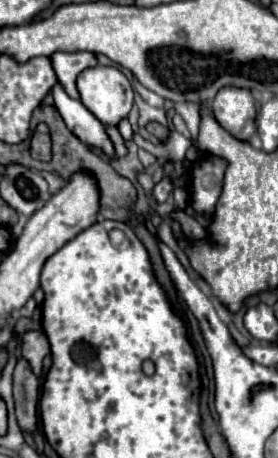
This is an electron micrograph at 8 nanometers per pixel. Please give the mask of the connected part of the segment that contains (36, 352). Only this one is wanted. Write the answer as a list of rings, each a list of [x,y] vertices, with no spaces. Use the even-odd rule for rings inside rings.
[[[26,332],[24,334],[24,344],[22,344],[22,356],[30,362],[34,374],[42,378],[42,362],[50,354],[50,344],[44,332]]]

